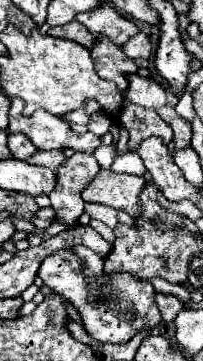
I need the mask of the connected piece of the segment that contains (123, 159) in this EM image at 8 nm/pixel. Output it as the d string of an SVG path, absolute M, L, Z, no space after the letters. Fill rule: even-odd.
M132 152L119 154L111 168L117 173L128 173L139 176L143 176L146 171L142 159L137 153Z

